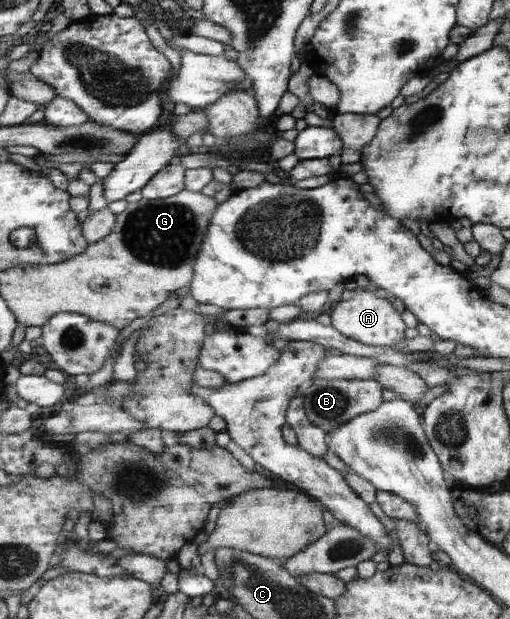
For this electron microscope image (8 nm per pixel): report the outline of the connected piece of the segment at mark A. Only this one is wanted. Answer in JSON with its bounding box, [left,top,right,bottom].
[330,288,408,346]

